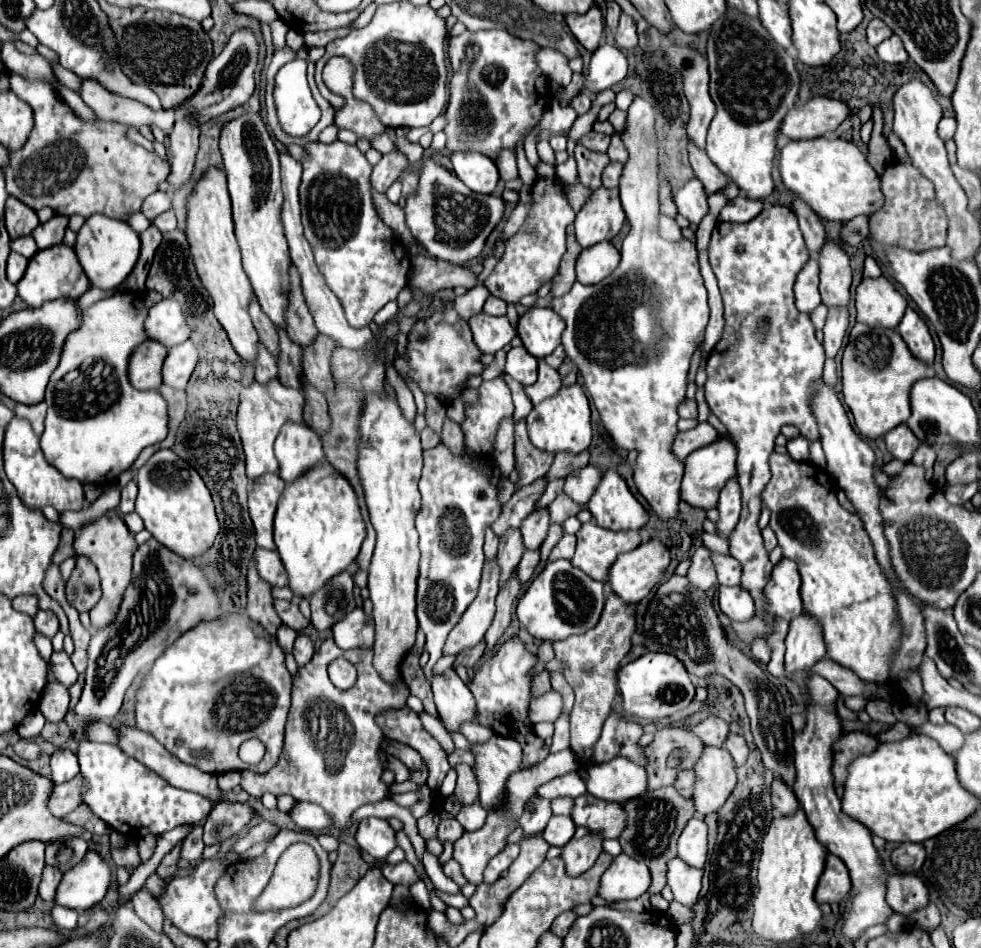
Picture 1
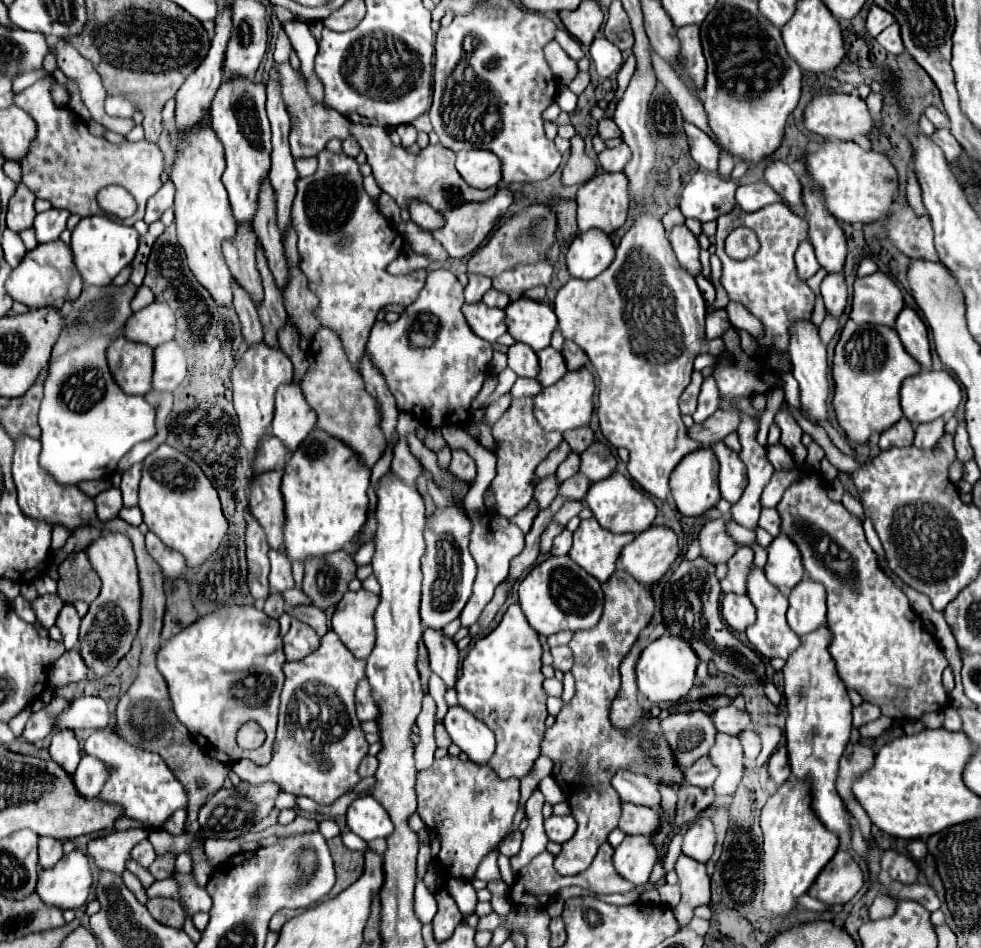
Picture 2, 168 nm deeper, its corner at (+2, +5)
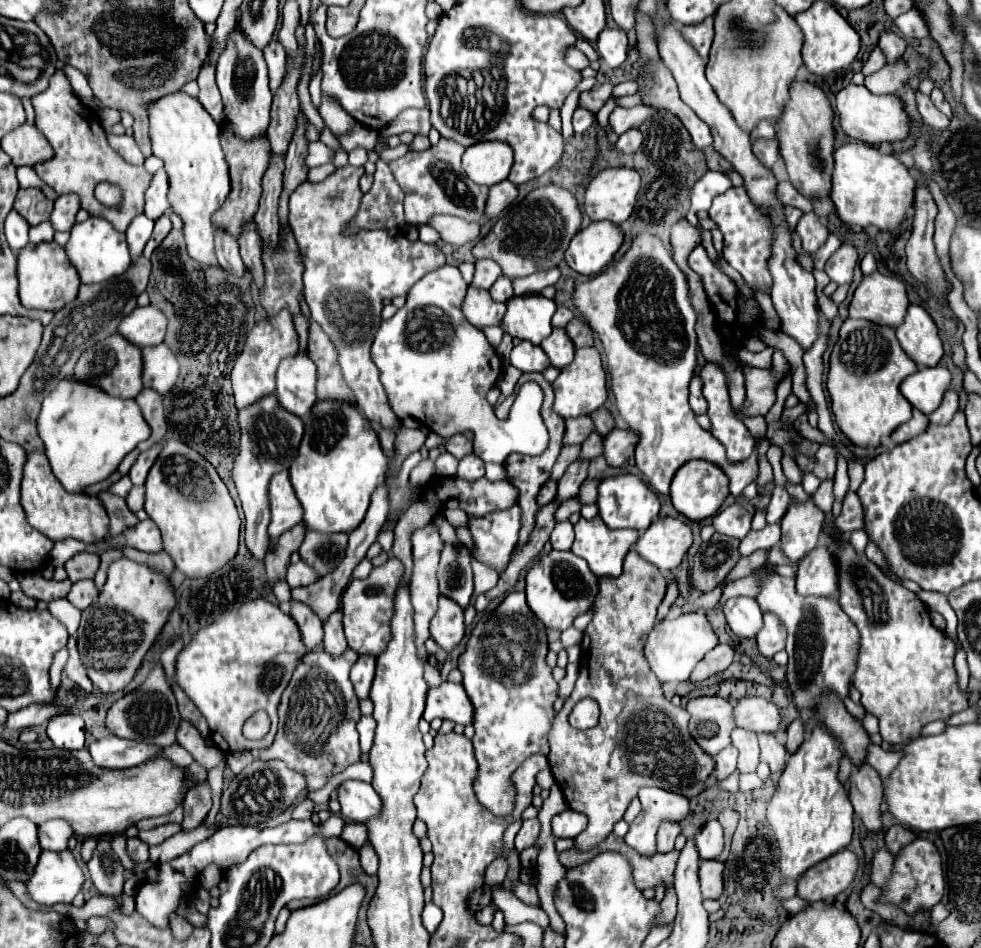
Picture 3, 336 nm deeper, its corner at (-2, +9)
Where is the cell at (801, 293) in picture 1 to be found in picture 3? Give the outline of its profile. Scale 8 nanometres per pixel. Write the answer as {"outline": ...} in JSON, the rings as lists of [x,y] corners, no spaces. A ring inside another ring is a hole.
{"outline":[[[813,211],[801,215],[795,231],[799,233],[799,237],[803,241],[803,249],[807,253],[815,253],[821,247],[821,243],[825,241],[825,237],[829,235],[827,223],[821,223],[821,219],[817,219],[817,215],[813,215]]]}

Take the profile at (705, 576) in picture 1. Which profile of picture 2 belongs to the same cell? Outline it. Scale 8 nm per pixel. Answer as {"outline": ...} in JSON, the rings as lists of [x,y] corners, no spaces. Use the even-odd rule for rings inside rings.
{"outline":[[[723,519],[707,521],[699,533],[701,557],[709,559],[713,565],[729,561],[729,557],[737,551],[737,545],[723,531]]]}

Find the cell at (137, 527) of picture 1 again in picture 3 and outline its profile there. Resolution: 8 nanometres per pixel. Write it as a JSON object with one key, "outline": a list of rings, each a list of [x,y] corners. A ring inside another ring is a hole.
{"outline":[[[141,485],[141,487],[133,487],[133,489],[127,493],[125,501],[127,501],[127,505],[129,505],[131,511],[143,509],[143,493],[145,493],[145,487],[143,487],[143,485]]]}

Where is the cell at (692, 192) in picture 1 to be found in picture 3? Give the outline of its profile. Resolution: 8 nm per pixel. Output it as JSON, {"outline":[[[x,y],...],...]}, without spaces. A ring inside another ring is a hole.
{"outline":[[[707,171],[693,187],[691,191],[691,209],[687,215],[687,221],[695,227],[697,223],[697,211],[709,211],[711,201],[715,195],[725,193],[731,187],[731,181],[721,173],[721,171]]]}

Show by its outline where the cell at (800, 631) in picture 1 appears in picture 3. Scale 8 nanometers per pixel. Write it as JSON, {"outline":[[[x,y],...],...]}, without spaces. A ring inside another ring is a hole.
{"outline":[[[821,545],[801,559],[795,579],[801,595],[837,595],[837,567],[833,567],[833,555],[829,555]]]}

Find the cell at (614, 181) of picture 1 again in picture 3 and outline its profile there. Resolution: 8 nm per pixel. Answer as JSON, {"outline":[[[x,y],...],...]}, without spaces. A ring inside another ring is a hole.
{"outline":[[[629,129],[629,131],[619,135],[619,141],[617,141],[615,147],[623,153],[635,153],[641,147],[641,141],[643,141],[641,131],[639,129]]]}

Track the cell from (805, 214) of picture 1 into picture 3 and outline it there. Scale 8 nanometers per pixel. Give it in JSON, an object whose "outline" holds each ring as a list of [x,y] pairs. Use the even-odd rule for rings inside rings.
{"outline":[[[755,139],[753,153],[759,157],[761,163],[773,167],[773,163],[779,159],[779,145],[775,139]]]}

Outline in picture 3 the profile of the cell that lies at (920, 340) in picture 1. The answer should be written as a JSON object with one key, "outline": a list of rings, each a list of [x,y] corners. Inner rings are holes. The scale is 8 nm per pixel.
{"outline":[[[909,305],[903,325],[897,327],[897,339],[919,367],[935,367],[943,357],[939,329],[921,305]]]}

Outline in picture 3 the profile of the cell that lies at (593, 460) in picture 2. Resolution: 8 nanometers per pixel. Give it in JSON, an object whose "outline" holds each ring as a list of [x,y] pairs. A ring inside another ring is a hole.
{"outline":[[[613,429],[605,435],[605,459],[611,467],[621,467],[637,447],[637,435],[629,429]]]}

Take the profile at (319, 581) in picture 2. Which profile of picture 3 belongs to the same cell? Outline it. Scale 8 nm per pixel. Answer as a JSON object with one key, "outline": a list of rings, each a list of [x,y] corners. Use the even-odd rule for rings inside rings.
{"outline":[[[307,531],[305,541],[299,547],[299,555],[307,565],[311,565],[319,573],[319,577],[325,577],[345,557],[345,547],[347,533],[321,535],[319,531]]]}

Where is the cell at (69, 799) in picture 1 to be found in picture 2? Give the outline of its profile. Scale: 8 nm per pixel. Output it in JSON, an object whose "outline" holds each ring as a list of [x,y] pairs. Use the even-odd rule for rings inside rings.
{"outline":[[[83,755],[81,763],[79,763],[77,771],[71,775],[71,779],[77,787],[77,795],[91,799],[101,791],[103,783],[107,781],[107,775],[109,775],[109,771],[107,771],[105,763],[101,763],[95,757]]]}

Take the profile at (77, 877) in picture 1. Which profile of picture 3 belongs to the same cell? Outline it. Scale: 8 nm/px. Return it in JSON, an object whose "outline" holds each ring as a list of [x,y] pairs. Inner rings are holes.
{"outline":[[[69,849],[65,851],[41,851],[37,867],[25,883],[29,897],[45,907],[55,903],[71,903],[81,891],[83,873]]]}

